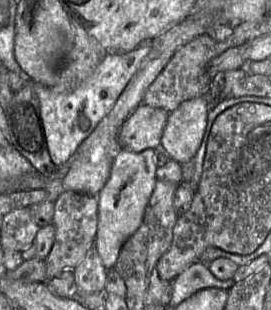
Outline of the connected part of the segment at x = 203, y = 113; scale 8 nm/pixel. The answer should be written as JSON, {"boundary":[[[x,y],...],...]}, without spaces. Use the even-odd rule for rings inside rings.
{"boundary":[[[208,95],[183,102],[169,113],[159,149],[180,164],[193,160],[203,141],[209,110]]]}

